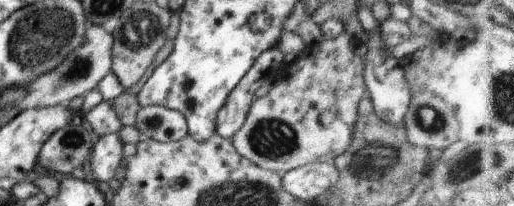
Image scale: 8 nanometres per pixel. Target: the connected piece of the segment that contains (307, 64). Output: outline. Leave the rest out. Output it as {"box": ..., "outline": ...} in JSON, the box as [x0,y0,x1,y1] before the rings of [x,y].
{"box":[232,30,367,174],"outline":[[[345,30],[334,39],[325,39],[305,58],[285,65],[285,70],[274,80],[271,91],[255,99],[243,126],[232,136],[237,152],[261,168],[280,174],[311,163],[333,162],[345,152],[352,141],[359,118],[357,105],[367,94],[364,81],[364,60],[357,56],[354,43]]]}

